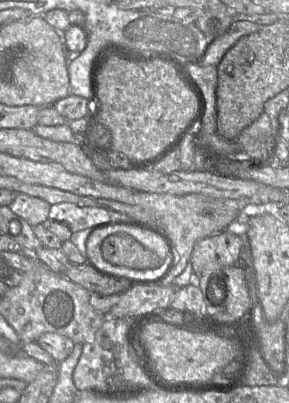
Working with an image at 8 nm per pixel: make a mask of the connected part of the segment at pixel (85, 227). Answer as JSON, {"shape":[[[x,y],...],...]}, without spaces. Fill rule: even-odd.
{"shape":[[[58,203],[51,206],[48,218],[68,225],[73,232],[70,241],[86,256],[86,241],[95,225],[114,221],[129,222],[129,216],[102,207],[81,207],[72,203]]]}

